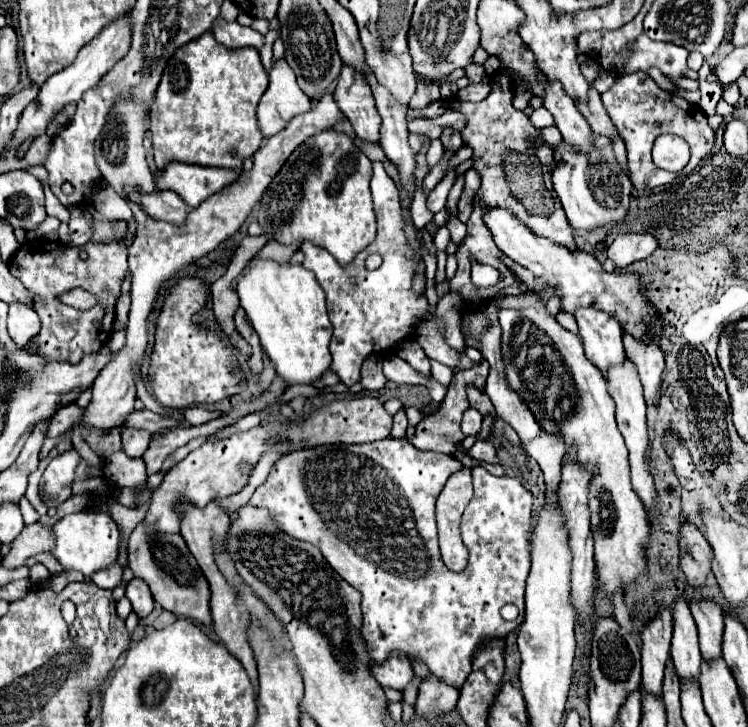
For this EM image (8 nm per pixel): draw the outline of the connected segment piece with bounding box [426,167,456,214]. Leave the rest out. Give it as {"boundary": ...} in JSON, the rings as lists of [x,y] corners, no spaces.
{"boundary":[[[456,167],[450,170],[427,197],[426,206],[434,214],[446,207],[448,194],[456,179],[455,171]]]}

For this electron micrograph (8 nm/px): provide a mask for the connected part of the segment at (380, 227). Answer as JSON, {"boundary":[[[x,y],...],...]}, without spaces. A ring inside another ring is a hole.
{"boundary":[[[373,162],[373,178],[371,192],[377,214],[377,238],[353,258],[353,264],[341,268],[325,252],[325,248],[317,248],[315,244],[301,244],[305,252],[303,266],[315,272],[321,288],[327,294],[327,310],[331,324],[335,328],[331,338],[331,356],[333,362],[329,366],[331,372],[337,372],[339,380],[345,386],[359,382],[361,364],[369,356],[391,356],[397,348],[415,336],[415,328],[423,320],[433,320],[439,324],[441,334],[445,334],[445,320],[435,314],[435,306],[431,306],[425,294],[417,296],[413,292],[413,252],[409,252],[409,244],[405,244],[405,230],[401,228],[401,202],[395,182],[389,178],[381,162]],[[369,254],[381,254],[381,268],[369,272],[365,268],[365,260]]]}

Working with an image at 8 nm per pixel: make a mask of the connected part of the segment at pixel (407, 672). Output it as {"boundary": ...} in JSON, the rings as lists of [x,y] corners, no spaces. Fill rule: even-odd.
{"boundary":[[[393,652],[385,664],[373,664],[373,676],[381,686],[403,690],[413,678],[413,668],[403,652]]]}

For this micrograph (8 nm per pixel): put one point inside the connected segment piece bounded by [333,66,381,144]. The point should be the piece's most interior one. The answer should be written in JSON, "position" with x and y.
{"position":[353,95]}

